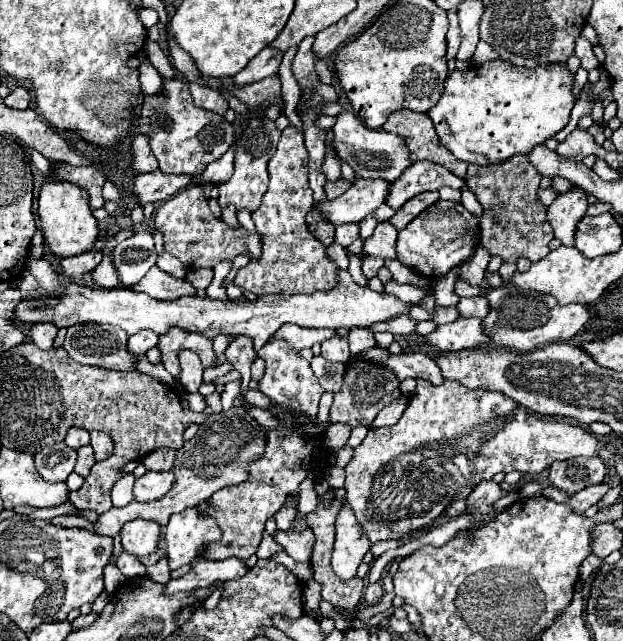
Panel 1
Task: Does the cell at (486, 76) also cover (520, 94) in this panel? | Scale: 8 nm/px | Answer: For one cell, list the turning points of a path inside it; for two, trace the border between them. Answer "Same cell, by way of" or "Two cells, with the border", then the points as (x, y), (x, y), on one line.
Same cell, by way of (499, 85)

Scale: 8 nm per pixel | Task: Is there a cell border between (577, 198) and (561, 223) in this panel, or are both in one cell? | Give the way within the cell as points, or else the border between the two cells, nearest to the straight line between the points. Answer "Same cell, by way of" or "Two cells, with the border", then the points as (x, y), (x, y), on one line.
Same cell, by way of (559, 206)

